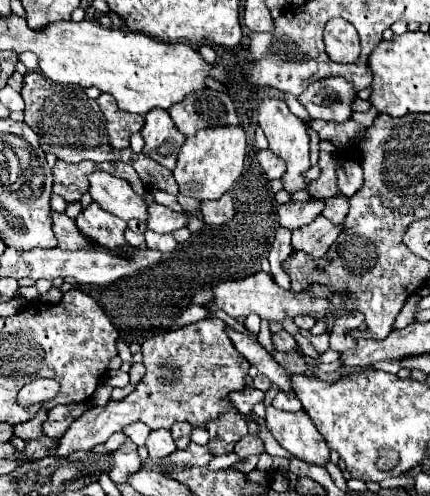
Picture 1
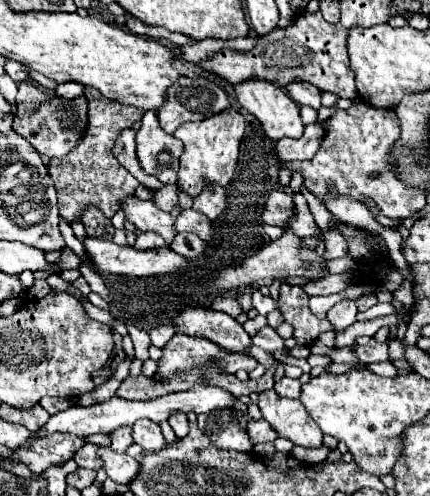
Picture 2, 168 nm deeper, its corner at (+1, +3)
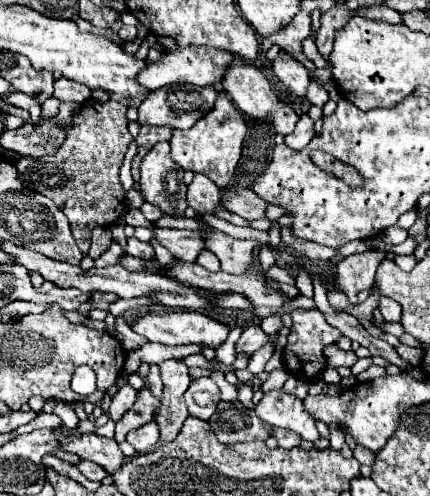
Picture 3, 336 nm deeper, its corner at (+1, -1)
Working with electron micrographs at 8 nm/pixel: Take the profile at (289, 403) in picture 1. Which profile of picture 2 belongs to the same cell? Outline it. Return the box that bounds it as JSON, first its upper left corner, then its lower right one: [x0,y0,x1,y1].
[274,377,300,399]

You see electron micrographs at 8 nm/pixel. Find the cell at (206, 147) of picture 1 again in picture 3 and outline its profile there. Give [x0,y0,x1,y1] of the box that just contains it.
[170,91,246,187]

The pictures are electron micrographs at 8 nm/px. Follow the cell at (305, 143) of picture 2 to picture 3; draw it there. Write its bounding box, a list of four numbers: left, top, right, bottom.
[286,113,316,151]

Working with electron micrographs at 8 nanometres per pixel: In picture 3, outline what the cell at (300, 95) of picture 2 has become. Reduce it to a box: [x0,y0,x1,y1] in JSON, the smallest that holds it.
[272,49,310,97]

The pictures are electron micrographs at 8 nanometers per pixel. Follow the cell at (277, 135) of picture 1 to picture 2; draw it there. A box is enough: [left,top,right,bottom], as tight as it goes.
[234,79,304,141]

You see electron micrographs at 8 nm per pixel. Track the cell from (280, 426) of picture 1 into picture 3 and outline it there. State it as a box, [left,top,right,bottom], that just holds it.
[256,391,318,441]

